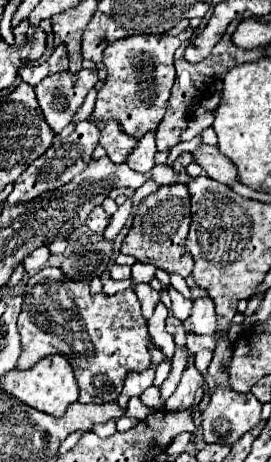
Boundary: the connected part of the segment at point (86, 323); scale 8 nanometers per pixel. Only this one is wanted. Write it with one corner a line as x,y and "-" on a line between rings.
41,268
37,274
33,274
25,288
39,288
39,306
25,308
21,316
21,358
17,362
17,368
27,368
35,364
35,360
49,356
49,354
63,354
71,356
71,364
75,368
75,376
79,382
79,402
115,402
125,376
129,372
143,372
151,364
149,348
147,348
147,322
141,316
141,304
137,300
137,294
127,288
123,292
117,292
113,296
107,296
103,292
91,294
87,280
71,280
67,278
59,268

